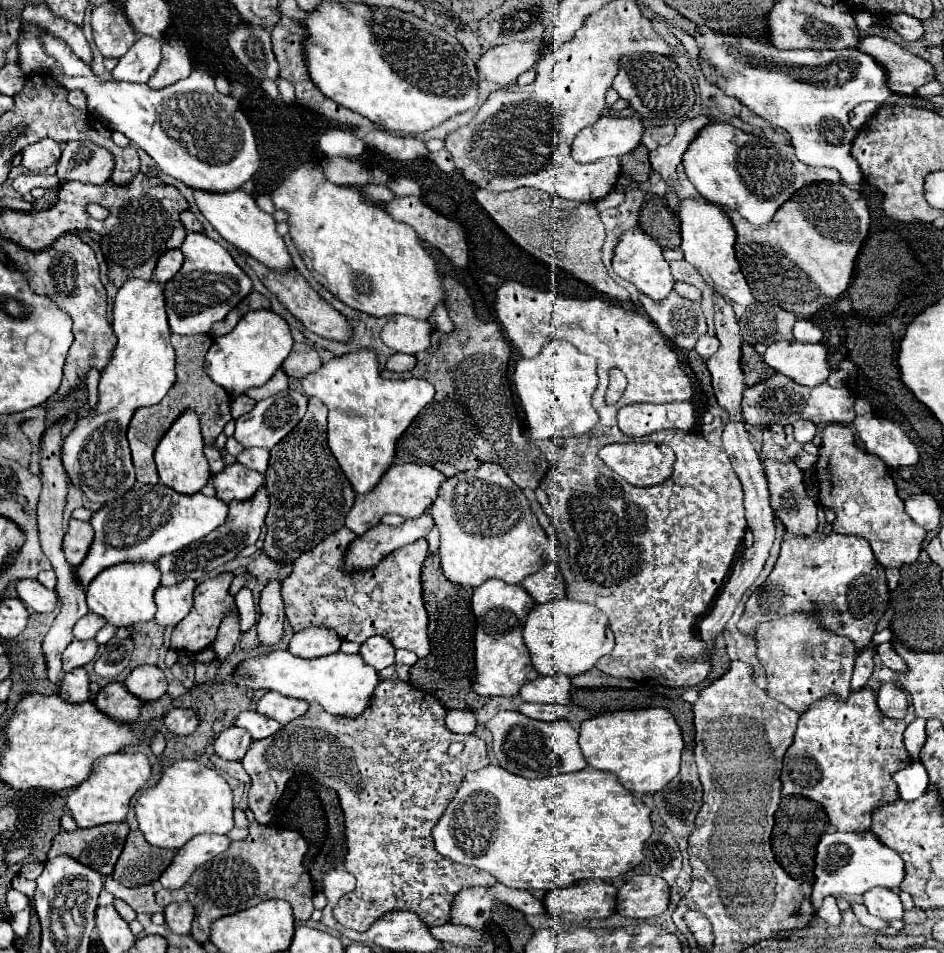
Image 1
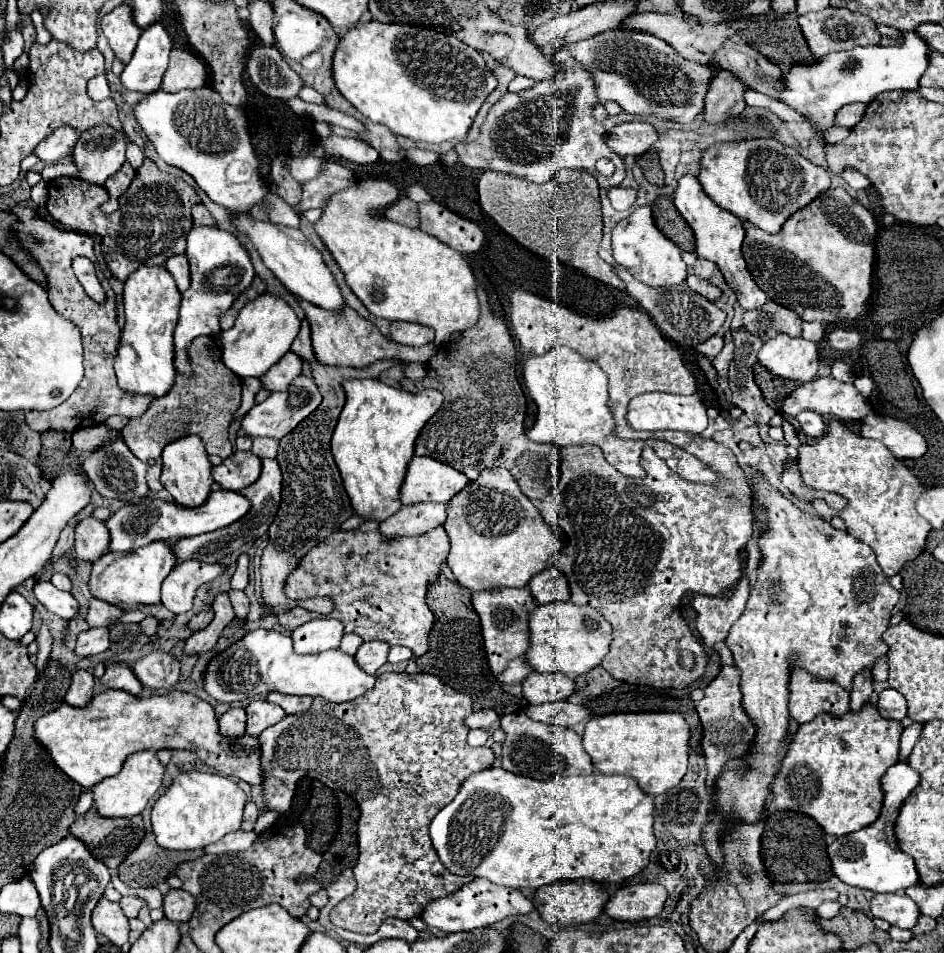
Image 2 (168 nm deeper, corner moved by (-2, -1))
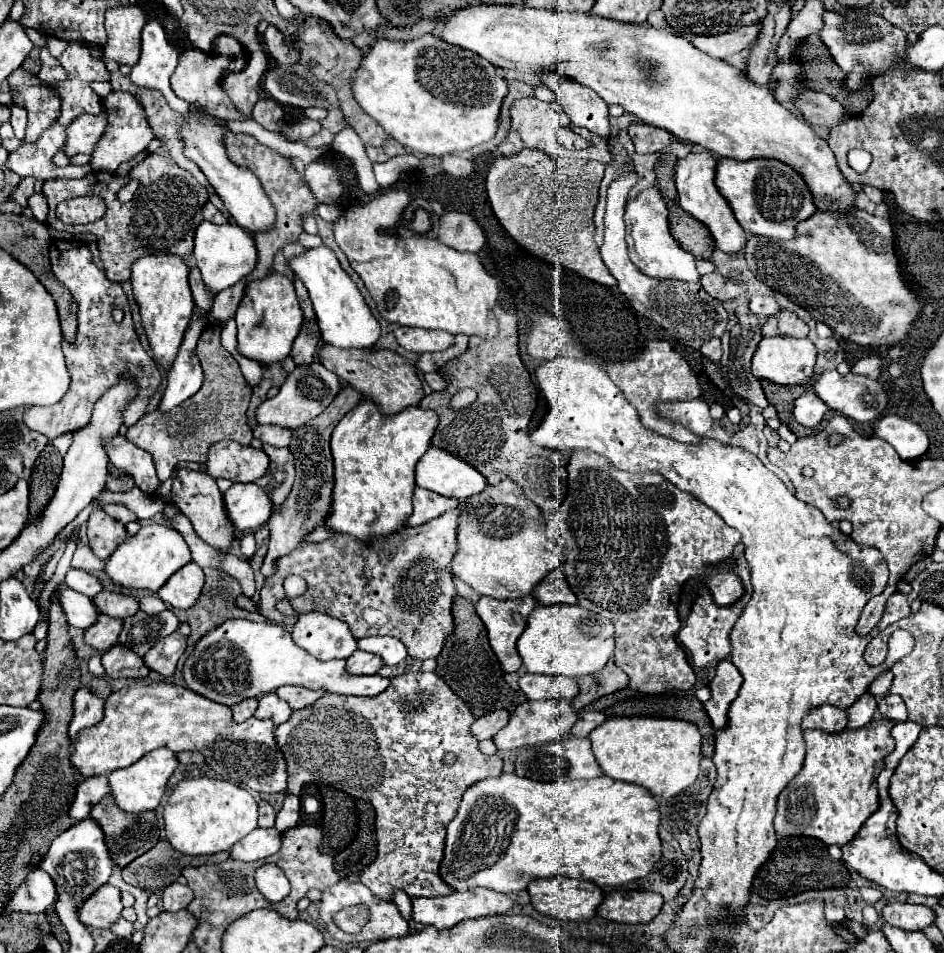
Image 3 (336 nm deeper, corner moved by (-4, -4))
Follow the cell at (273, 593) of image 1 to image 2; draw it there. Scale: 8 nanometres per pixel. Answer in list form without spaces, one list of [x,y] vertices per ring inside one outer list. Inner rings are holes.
[[[307,320],[301,324],[301,332],[297,334],[291,352],[295,352],[303,362],[311,366],[311,376],[323,396],[319,408],[309,414],[295,430],[291,430],[285,438],[279,442],[279,454],[277,462],[283,470],[283,488],[281,488],[281,510],[275,514],[275,520],[269,528],[269,544],[263,550],[261,556],[261,590],[263,590],[263,608],[277,616],[283,612],[289,612],[297,606],[295,600],[287,598],[283,588],[287,576],[297,568],[299,560],[321,540],[329,538],[333,532],[341,528],[341,524],[353,516],[351,500],[343,488],[343,480],[339,474],[339,468],[331,454],[331,434],[337,424],[339,412],[345,404],[341,382],[345,378],[377,378],[379,372],[387,370],[394,365],[391,359],[379,360],[371,364],[369,368],[357,370],[357,368],[343,368],[343,366],[327,366],[321,364],[315,358],[313,346],[311,346],[311,330]]]

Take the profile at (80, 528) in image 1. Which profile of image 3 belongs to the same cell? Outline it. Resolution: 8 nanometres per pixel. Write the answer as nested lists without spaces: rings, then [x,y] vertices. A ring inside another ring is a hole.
[[[95,509],[87,521],[87,537],[93,553],[99,559],[109,559],[129,535],[121,521],[109,517],[103,509]]]

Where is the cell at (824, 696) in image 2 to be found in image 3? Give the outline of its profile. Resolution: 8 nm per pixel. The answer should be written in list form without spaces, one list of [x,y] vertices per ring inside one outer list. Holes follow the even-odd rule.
[[[821,705],[809,711],[803,719],[803,729],[821,729],[827,733],[839,733],[847,725],[847,711],[833,705]]]

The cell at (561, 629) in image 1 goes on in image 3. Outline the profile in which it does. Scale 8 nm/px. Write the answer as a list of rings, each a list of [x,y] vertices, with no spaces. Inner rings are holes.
[[[537,605],[517,639],[517,651],[529,673],[581,677],[605,667],[613,657],[613,623],[579,605]]]

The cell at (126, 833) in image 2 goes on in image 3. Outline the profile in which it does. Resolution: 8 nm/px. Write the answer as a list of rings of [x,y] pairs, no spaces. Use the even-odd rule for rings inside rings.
[[[105,795],[91,811],[91,817],[97,819],[105,831],[105,841],[109,845],[111,859],[119,865],[125,867],[145,851],[153,849],[159,841],[159,827],[157,827],[157,817],[155,811],[143,811],[143,813],[127,813],[117,807],[113,795]]]

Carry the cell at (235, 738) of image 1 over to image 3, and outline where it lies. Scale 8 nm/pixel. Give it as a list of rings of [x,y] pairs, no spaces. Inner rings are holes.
[[[245,699],[245,701],[237,703],[237,705],[233,705],[231,709],[233,709],[233,715],[235,715],[235,721],[241,723],[241,721],[249,719],[249,717],[255,713],[255,709],[257,709],[257,699]]]

